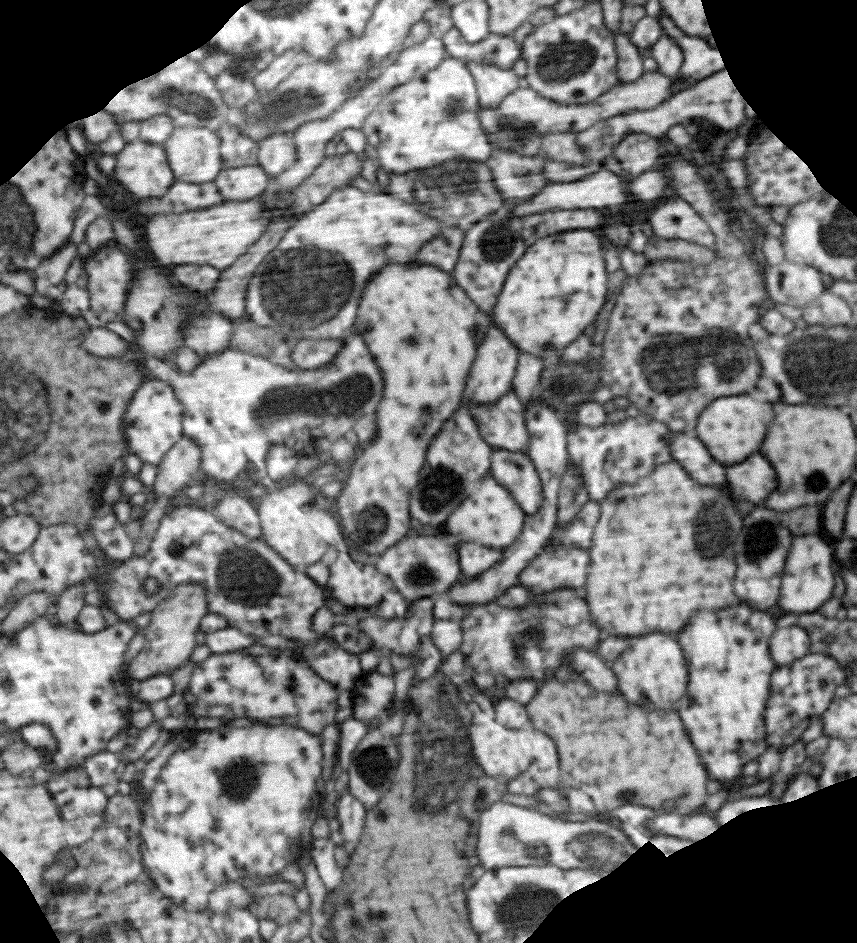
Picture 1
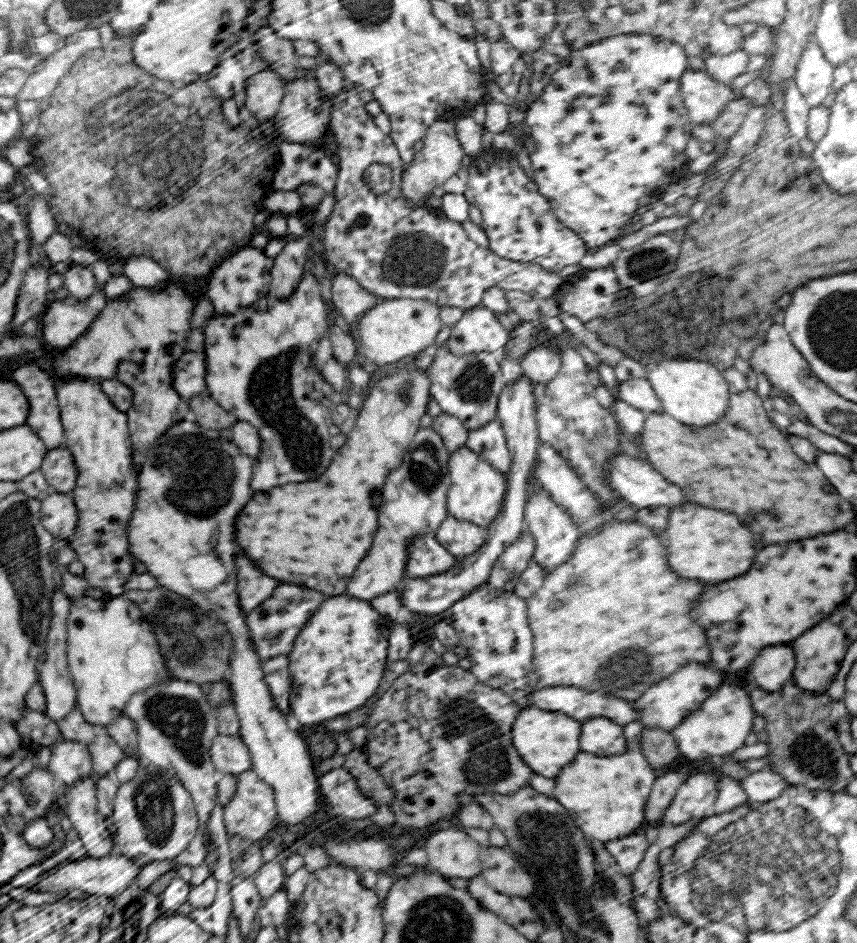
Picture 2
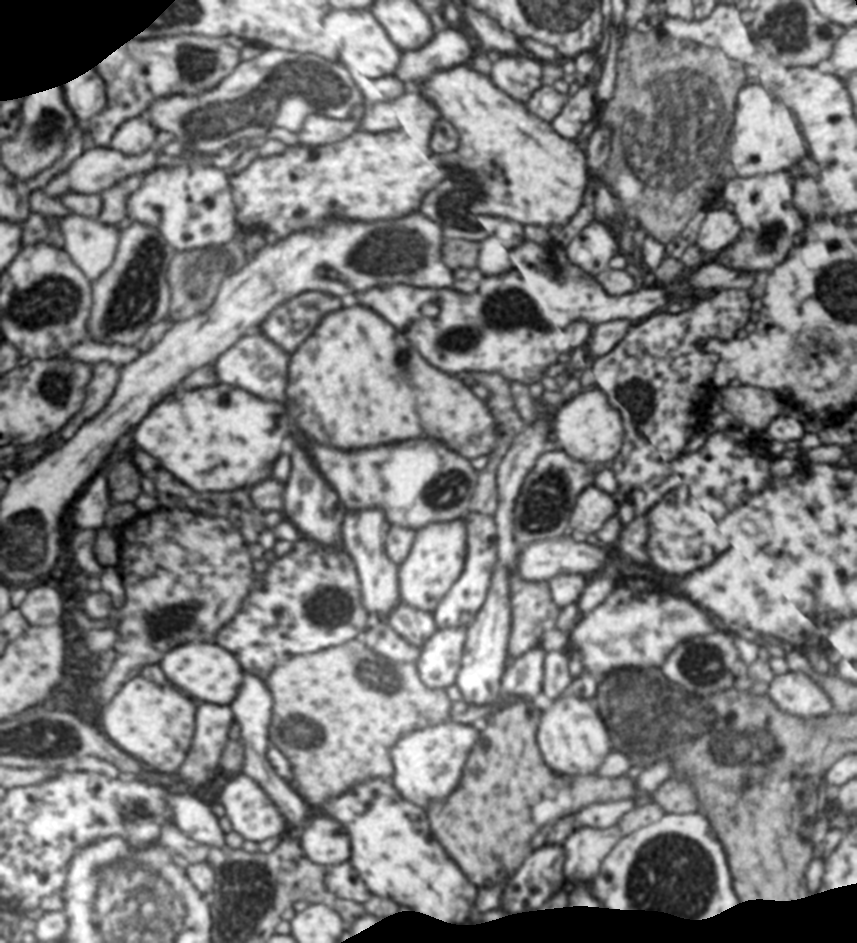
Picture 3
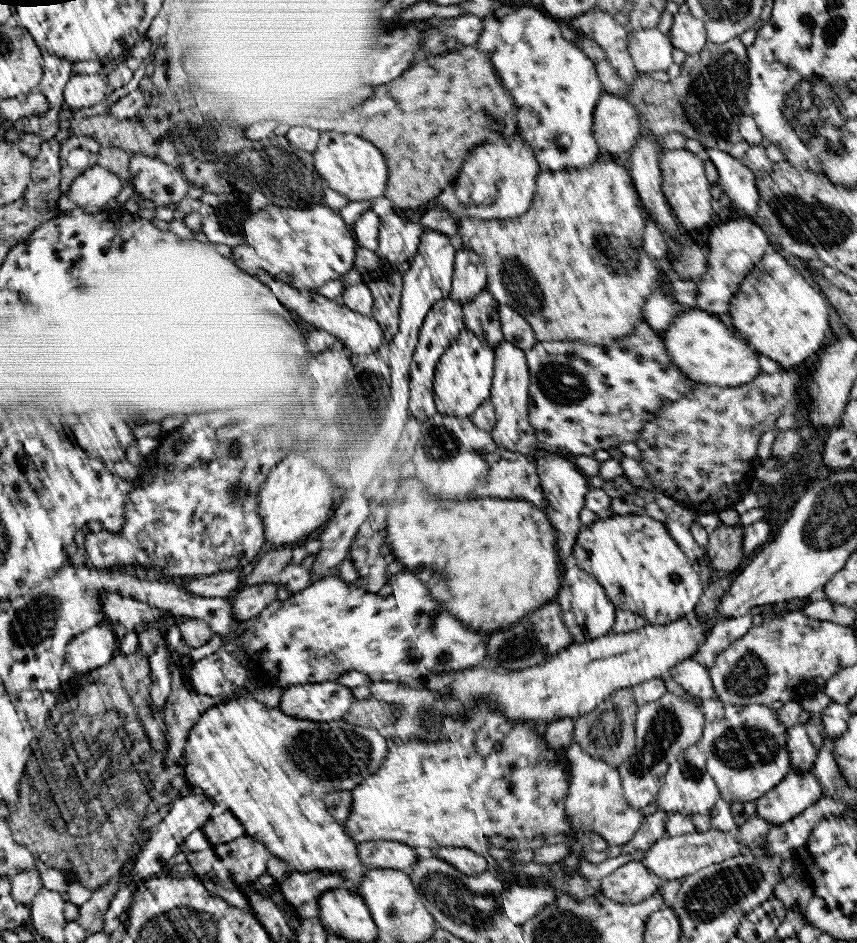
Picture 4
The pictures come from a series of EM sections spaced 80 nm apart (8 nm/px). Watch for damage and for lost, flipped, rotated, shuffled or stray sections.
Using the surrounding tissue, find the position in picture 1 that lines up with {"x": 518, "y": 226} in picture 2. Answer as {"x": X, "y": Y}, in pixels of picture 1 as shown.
{"x": 274, "y": 682}

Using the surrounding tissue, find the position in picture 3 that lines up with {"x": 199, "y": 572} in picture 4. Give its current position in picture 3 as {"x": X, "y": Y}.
{"x": 638, "y": 330}

